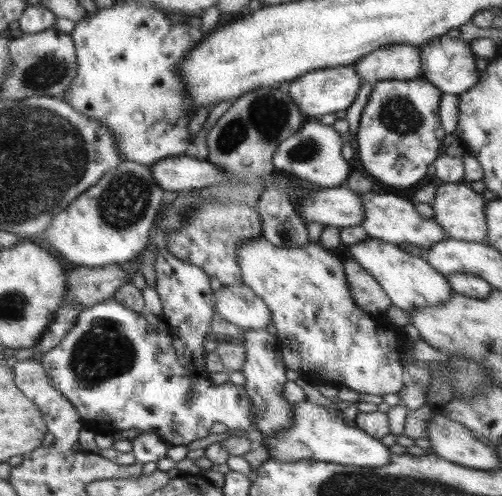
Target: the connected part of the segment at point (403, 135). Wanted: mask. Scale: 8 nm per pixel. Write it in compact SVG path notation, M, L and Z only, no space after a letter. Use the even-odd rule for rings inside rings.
M423 77L375 82L359 122L356 135L358 149L355 153L359 155L365 174L382 183L386 192L410 197L424 185L428 166L438 158L438 152L443 150L446 137L440 124L439 101L442 94L440 89Z

